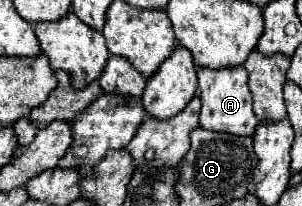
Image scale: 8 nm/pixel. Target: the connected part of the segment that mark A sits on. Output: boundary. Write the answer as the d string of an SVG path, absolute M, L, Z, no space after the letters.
M240 65L234 69L204 69L198 67L198 87L202 97L200 127L210 131L252 135L258 119L252 111L252 93L248 89L248 71Z

